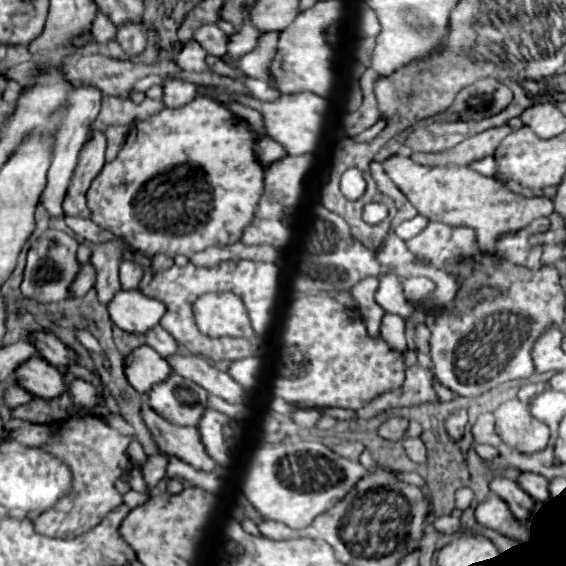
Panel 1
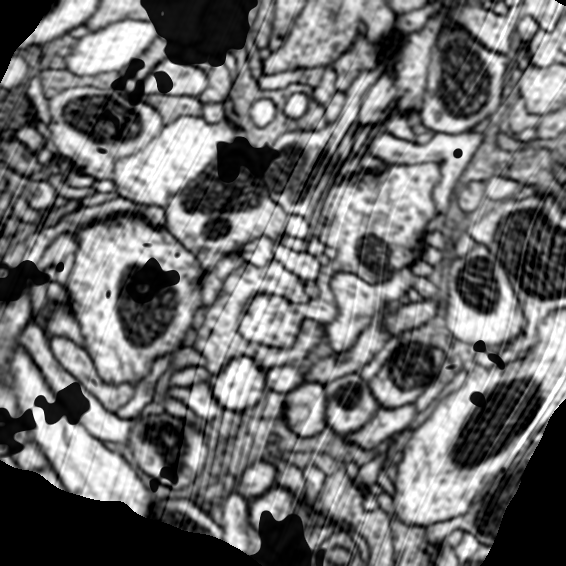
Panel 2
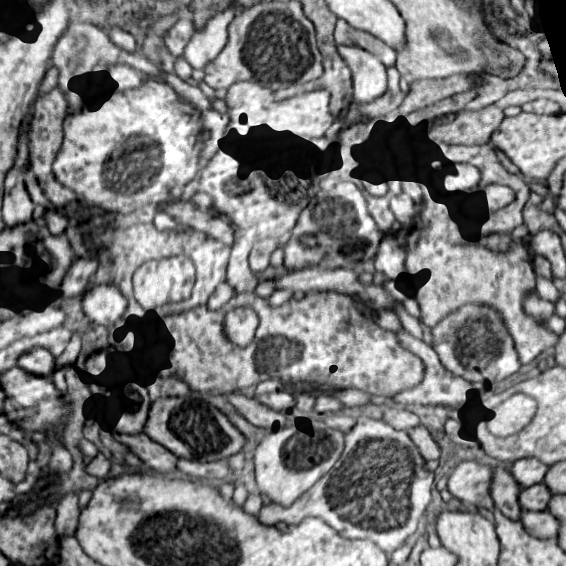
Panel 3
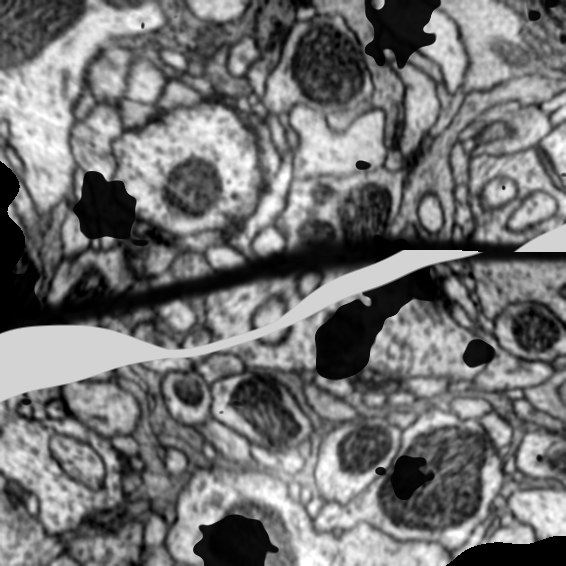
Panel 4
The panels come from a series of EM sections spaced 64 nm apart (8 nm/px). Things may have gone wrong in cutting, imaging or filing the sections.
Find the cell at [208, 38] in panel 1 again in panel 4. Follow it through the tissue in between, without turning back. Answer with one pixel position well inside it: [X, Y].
[244, 56]

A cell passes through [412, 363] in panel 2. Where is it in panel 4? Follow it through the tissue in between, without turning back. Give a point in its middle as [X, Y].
[253, 406]

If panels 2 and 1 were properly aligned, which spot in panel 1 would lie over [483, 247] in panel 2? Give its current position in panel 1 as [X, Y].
[354, 468]

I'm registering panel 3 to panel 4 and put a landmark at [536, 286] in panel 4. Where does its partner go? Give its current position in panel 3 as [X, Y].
[486, 296]

